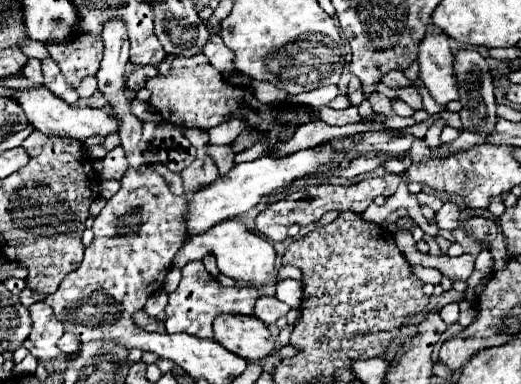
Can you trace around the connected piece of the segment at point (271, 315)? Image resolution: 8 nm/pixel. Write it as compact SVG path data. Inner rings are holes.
M262 296L258 298L256 306L254 306L254 316L260 318L264 324L274 324L278 318L286 316L290 310L290 306L286 306L284 302L272 298L272 296Z

